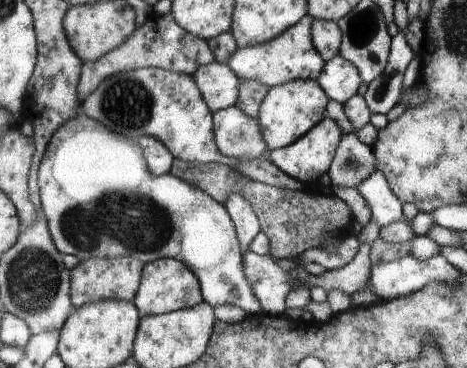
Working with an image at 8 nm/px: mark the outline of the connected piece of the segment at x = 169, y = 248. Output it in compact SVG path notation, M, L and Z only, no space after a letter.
M80 111L74 119L70 119L70 121L66 121L66 123L62 123L62 127L58 127L58 129L54 131L54 135L50 137L50 143L48 143L46 151L44 151L42 161L38 169L38 187L40 188L42 209L44 210L44 215L46 215L48 220L49 232L54 240L56 249L58 249L60 253L76 256L80 261L90 258L130 256L147 264L148 262L153 262L162 258L178 259L178 261L185 263L186 267L188 267L188 269L198 277L198 283L201 285L200 289L203 300L208 303L208 305L212 305L212 307L222 304L236 305L240 307L240 309L243 309L247 317L263 313L260 301L258 301L258 297L254 295L254 291L252 291L252 287L250 287L250 283L248 283L248 279L246 279L246 275L244 275L242 249L238 241L234 223L230 214L227 213L225 205L215 199L212 199L210 195L204 193L202 189L195 189L190 185L190 183L186 183L186 181L182 181L182 179L174 177L171 172L161 176L154 175L146 163L144 152L137 140L130 139L110 131L110 129L105 125L102 125L99 121L92 119L92 117L88 117L86 113Z

